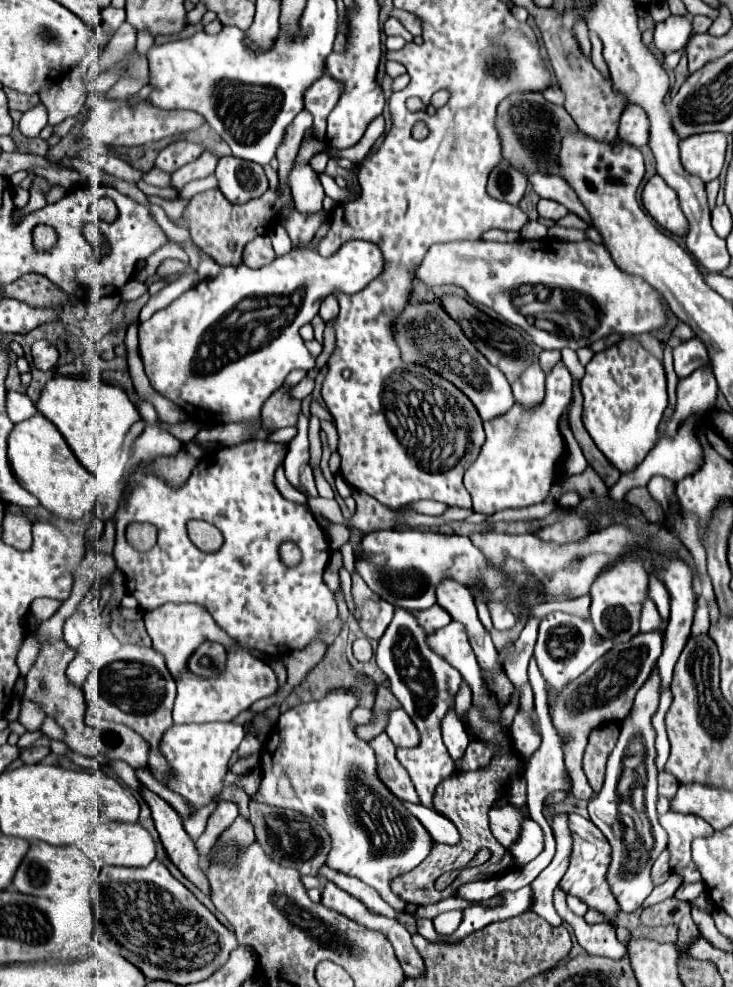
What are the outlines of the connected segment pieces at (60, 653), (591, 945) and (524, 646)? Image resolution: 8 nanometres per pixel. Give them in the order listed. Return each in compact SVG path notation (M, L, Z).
M63 640L41 642L41 652L39 652L33 668L25 676L27 686L25 686L23 698L39 704L41 710L63 728L63 732L65 732L63 742L73 752L79 752L83 756L99 756L103 750L103 742L101 742L101 736L97 736L97 732L83 722L83 716L85 716L83 692L75 684L69 684L69 678L65 676L65 670L73 658L75 658L75 650L69 648Z
M555 890L555 910L557 914L573 926L575 934L577 934L577 940L579 944L583 946L583 950L587 954L593 954L593 956L603 956L603 958L611 958L611 960L621 960L623 956L623 946L621 942L617 940L615 936L615 930L607 924L602 922L595 924L595 926L589 926L584 920L584 917L575 916L567 904L565 904L565 892L563 890Z
M539 620L527 622L527 626L523 628L521 636L513 644L513 648L507 652L505 662L503 662L503 670L507 678L515 684L515 688L519 688L519 702L525 712L533 710L533 690L527 680L527 664L533 656L533 646L537 640L537 626L539 626Z

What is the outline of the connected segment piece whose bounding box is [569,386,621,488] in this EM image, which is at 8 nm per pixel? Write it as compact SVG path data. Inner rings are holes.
M575 386L575 392L573 392L573 408L571 408L571 416L569 416L571 430L573 430L575 438L577 438L581 450L583 450L587 462L589 462L589 466L593 466L593 470L603 478L605 486L611 488L613 484L617 484L617 480L619 480L621 474L617 472L617 468L613 468L613 466L609 464L609 460L601 454L601 450L599 450L599 448L593 444L593 440L589 438L589 434L587 434L583 422L581 422L581 404L583 404L583 396L581 396L579 388Z

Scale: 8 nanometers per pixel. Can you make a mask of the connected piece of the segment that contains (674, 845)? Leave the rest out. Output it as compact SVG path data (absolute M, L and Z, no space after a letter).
M667 812L659 816L661 826L669 834L669 866L673 872L683 876L683 882L699 882L701 874L691 860L691 842L697 836L711 836L715 830L709 828L699 816L685 816L681 812Z

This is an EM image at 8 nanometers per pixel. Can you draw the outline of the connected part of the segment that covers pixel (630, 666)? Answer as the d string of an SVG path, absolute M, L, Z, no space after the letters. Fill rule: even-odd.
M647 632L637 634L631 642L617 644L609 650L609 654L601 656L589 670L585 670L577 680L569 682L561 692L553 692L547 688L549 694L549 714L551 722L561 738L561 750L565 756L565 768L573 782L573 796L579 800L589 800L593 796L593 790L587 782L587 776L583 772L583 752L587 746L587 736L591 730L605 722L623 720L629 714L629 708L633 706L633 696L637 694L637 688L645 684L649 678L657 656L661 656L661 632Z

